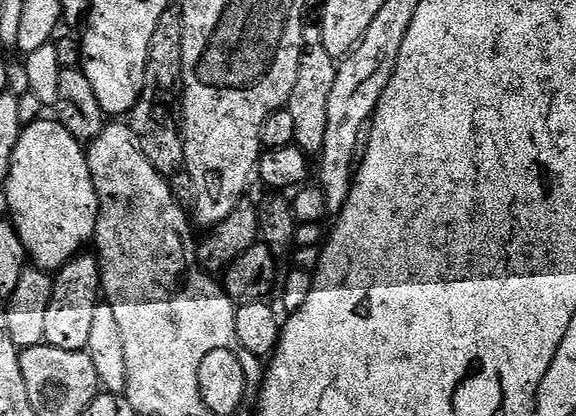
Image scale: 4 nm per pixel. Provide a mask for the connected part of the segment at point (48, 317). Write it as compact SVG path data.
M80 254L53 276L49 310L45 310L45 341L57 350L84 351L95 332L95 307L101 304L99 262L94 255Z

